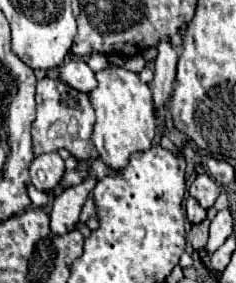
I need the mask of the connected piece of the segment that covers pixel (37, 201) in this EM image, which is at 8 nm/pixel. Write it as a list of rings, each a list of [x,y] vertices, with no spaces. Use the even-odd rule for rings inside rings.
[[[29,184],[27,186],[27,192],[34,206],[43,207],[47,205],[48,203],[47,195],[44,192],[35,189],[35,187],[32,184]]]

